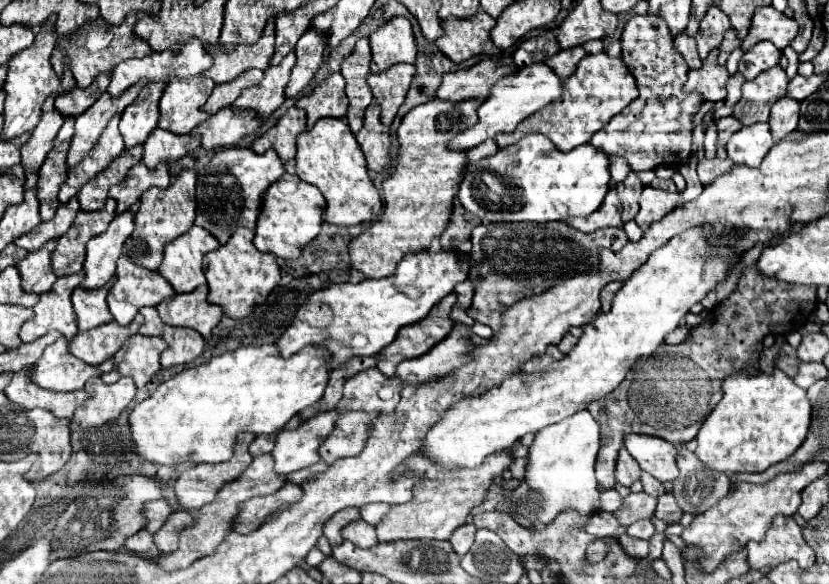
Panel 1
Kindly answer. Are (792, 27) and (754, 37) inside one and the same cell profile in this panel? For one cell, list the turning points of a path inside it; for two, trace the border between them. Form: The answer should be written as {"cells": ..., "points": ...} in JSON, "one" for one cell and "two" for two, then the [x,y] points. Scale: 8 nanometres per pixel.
{"cells":"one","points":[[778,23]]}

